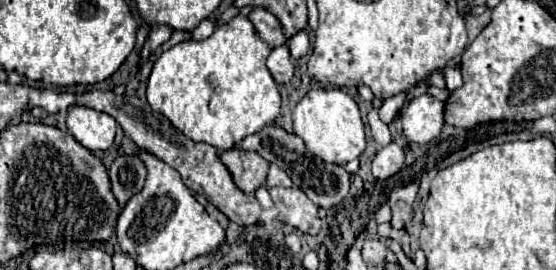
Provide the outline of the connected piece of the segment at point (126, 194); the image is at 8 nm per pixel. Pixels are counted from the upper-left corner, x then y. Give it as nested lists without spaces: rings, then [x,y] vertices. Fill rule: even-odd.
[[[138,153],[118,155],[108,167],[108,173],[112,181],[112,191],[122,207],[144,187],[146,181],[146,165],[142,163]]]

